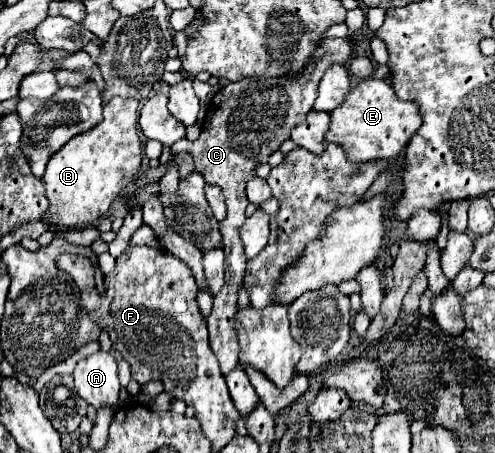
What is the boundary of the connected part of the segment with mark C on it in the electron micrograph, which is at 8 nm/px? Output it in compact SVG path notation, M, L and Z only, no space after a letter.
M325 38L323 44L319 44L319 48L313 54L311 64L307 66L307 72L303 72L303 76L295 76L295 80L291 78L259 78L259 76L251 76L245 80L239 80L235 84L229 84L225 88L221 88L215 98L211 100L209 108L207 108L207 118L203 122L203 130L201 136L195 141L189 141L186 138L180 139L171 146L173 156L178 154L178 148L181 152L188 152L195 160L195 170L205 178L207 184L215 184L223 190L227 204L227 218L221 222L219 230L221 230L223 250L225 253L225 286L221 288L221 292L217 296L213 296L213 312L207 318L207 328L209 328L209 346L213 350L213 354L219 360L221 366L221 374L227 376L233 368L237 368L237 356L239 356L239 344L237 344L237 334L233 328L235 322L235 312L237 312L237 290L243 284L243 276L245 276L245 254L243 246L241 246L241 238L239 238L239 226L245 220L245 206L247 196L245 192L247 180L251 176L255 176L255 168L263 162L267 162L267 158L279 150L279 146L289 138L293 126L297 122L303 120L303 116L313 108L313 102L317 98L317 84L321 80L321 76L325 74L325 70L331 64L345 64L351 56L351 46L345 38Z

